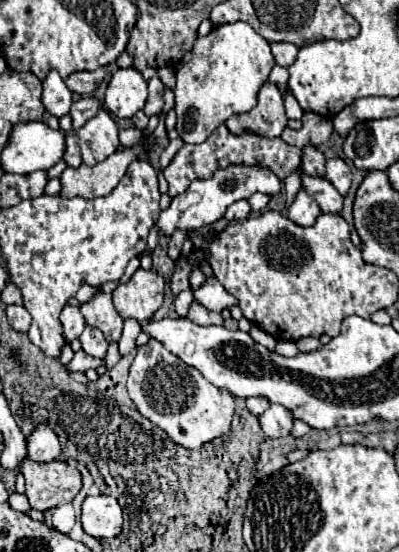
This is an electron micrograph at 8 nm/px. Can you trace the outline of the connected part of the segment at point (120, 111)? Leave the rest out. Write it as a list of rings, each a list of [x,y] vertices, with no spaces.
[[[117,69],[105,91],[105,107],[119,119],[133,117],[147,99],[147,81],[137,69]]]

